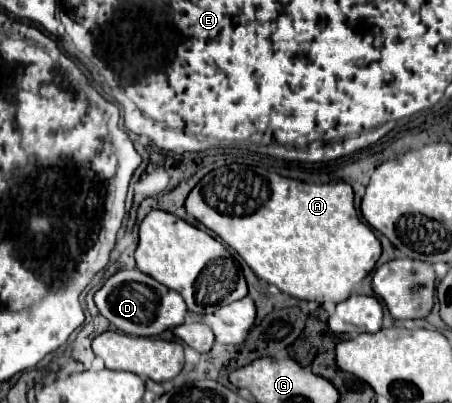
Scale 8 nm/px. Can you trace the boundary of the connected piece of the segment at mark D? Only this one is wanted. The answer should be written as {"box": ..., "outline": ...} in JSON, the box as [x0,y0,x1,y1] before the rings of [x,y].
{"box":[94,269,186,337],"outline":[[[120,269],[112,277],[106,279],[102,289],[96,291],[94,303],[98,311],[122,333],[134,335],[134,337],[154,337],[160,335],[166,329],[174,329],[184,323],[186,319],[186,303],[184,299],[152,279],[150,275],[138,271],[138,269]]]}

